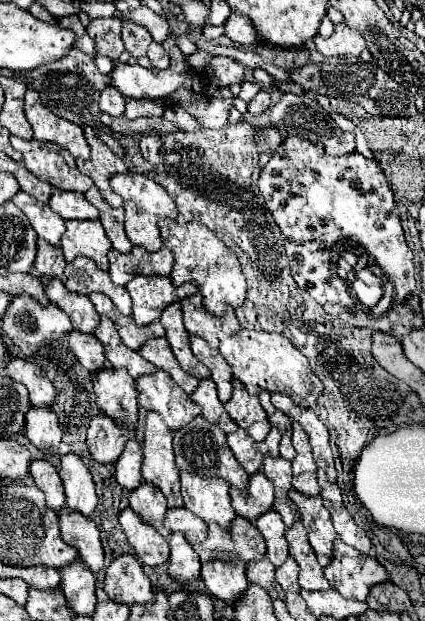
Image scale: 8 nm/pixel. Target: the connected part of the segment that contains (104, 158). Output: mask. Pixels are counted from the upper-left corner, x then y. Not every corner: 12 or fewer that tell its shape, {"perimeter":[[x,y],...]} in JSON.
{"perimeter":[[85,127],[91,147],[89,161],[77,161],[111,207],[121,207],[121,197],[109,179],[125,173],[127,165]]}

